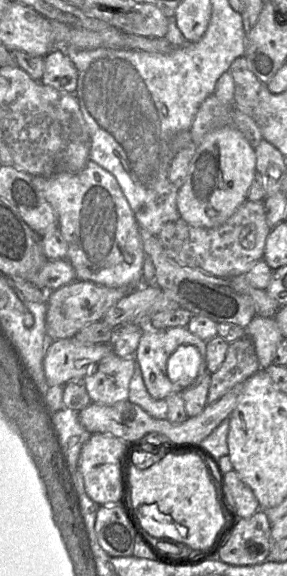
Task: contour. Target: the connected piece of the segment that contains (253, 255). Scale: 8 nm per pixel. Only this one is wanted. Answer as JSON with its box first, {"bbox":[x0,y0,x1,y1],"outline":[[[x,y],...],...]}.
{"bbox":[165,199,271,278],"outline":[[[248,199],[222,225],[215,228],[193,227],[181,217],[174,223],[175,236],[165,247],[166,255],[181,265],[221,278],[244,275],[263,259],[266,238],[271,231],[266,221],[264,203]]]}

